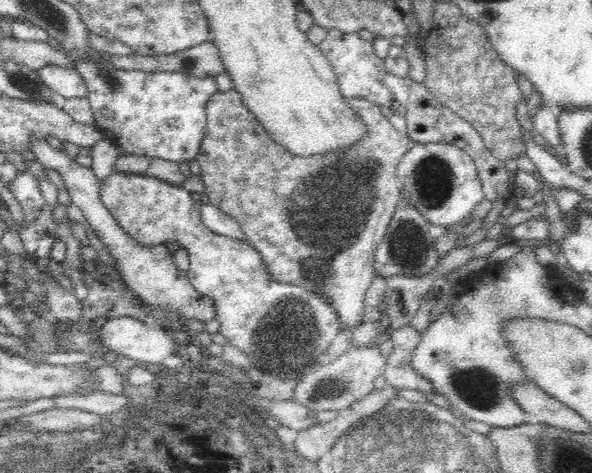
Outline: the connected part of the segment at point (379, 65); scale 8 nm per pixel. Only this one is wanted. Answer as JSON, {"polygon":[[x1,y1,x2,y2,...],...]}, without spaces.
{"polygon":[[329,30,327,38,318,47,329,59,339,83,339,91,348,101,367,99,379,107,390,108,394,96,381,81,386,72,384,59,379,58,371,43,362,40,358,34,344,34,339,30]]}

